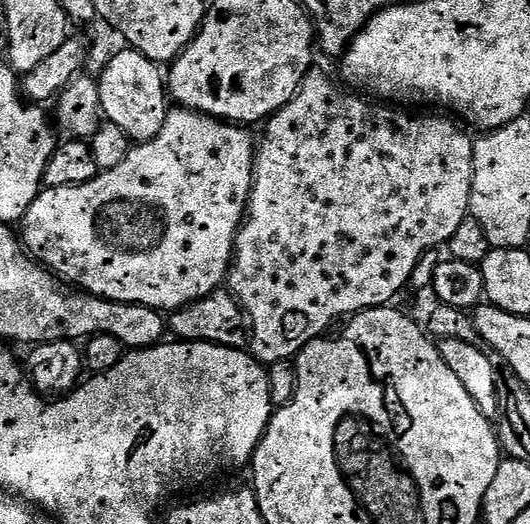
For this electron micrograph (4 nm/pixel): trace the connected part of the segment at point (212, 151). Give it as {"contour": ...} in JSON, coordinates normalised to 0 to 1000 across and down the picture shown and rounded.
{"contour":[[[340,202],[313,212],[308,248],[292,263],[253,273],[240,302],[225,317],[185,326],[183,338],[157,355],[119,355],[117,359],[85,359],[55,395],[53,418],[62,420],[62,473],[58,487],[72,504],[92,513],[102,527],[196,573],[215,573],[226,580],[268,580],[298,592],[332,592],[381,573],[411,555],[426,540],[432,506],[440,502],[440,475],[447,462],[447,441],[462,418],[470,393],[470,372],[477,361],[477,307],[481,303],[481,267],[468,260],[460,242],[408,229],[385,214],[362,214]]]}

